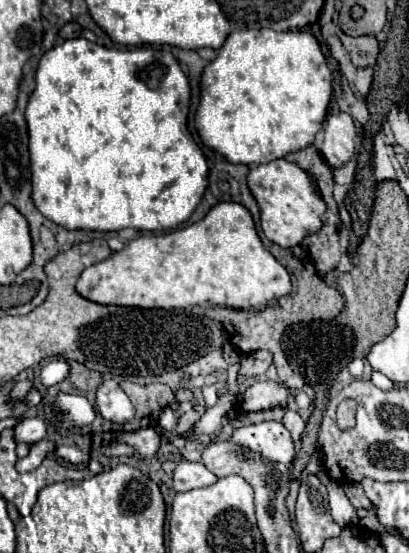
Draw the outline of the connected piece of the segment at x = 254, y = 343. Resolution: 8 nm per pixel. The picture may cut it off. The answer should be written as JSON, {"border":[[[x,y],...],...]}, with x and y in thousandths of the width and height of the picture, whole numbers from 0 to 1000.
{"border":[[[667,443],[663,458],[707,490],[707,497],[716,505],[716,526],[702,537],[682,541],[682,548],[672,548],[653,559],[619,559],[619,562],[584,562],[584,559],[560,559],[560,555],[501,559],[501,570],[511,577],[535,580],[550,591],[565,620],[589,638],[619,638],[628,631],[663,635],[663,613],[672,617],[672,609],[682,609],[692,602],[692,595],[702,595],[702,588],[731,584],[731,580],[765,580],[765,577],[809,580],[834,566],[839,548],[844,548],[824,523],[804,519],[780,497],[770,497],[775,490],[751,465],[726,465],[716,458],[716,450],[692,450],[682,443]]]}

